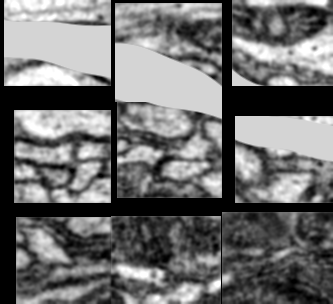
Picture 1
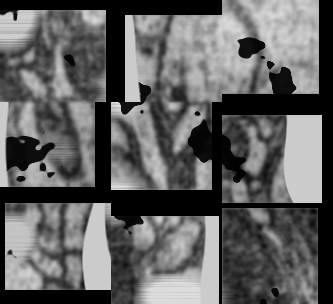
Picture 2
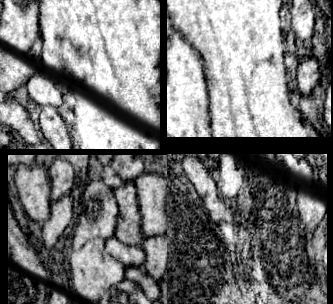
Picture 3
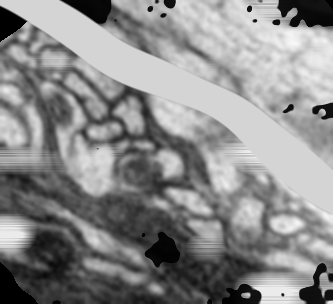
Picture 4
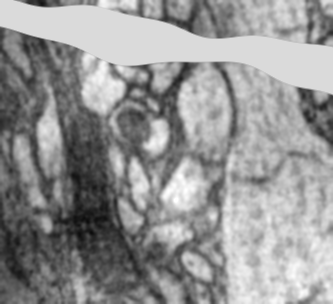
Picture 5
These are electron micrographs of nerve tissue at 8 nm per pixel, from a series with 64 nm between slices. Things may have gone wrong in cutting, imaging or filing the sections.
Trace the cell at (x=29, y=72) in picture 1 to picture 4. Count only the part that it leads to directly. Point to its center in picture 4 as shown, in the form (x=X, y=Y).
(x=182, y=111)

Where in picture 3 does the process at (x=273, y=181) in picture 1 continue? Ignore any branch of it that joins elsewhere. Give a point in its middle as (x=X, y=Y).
(x=11, y=113)

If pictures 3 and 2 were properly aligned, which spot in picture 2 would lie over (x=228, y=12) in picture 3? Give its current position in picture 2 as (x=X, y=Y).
(x=289, y=11)

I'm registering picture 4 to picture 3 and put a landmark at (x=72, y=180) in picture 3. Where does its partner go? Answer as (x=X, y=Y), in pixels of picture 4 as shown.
(x=23, y=93)

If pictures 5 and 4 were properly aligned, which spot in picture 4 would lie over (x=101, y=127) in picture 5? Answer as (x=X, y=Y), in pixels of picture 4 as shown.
(x=122, y=198)

